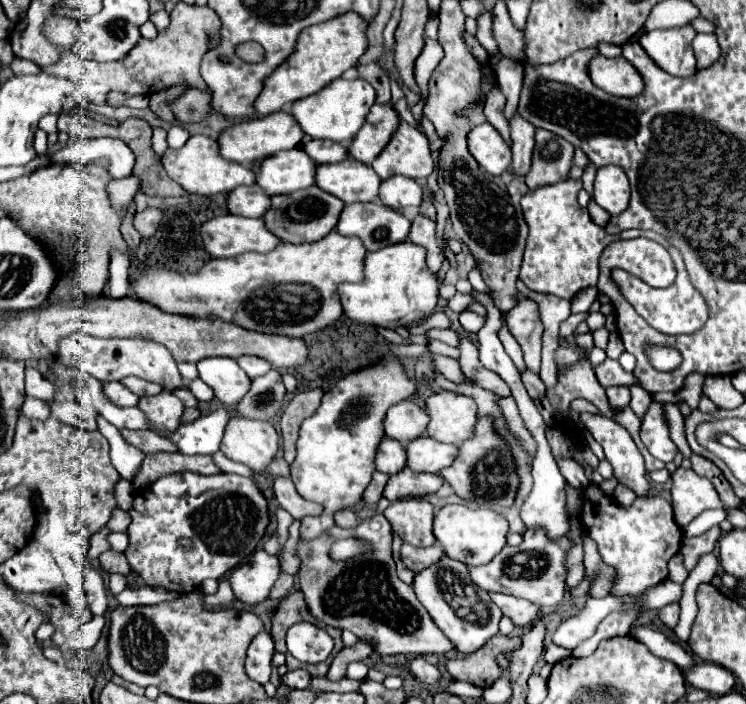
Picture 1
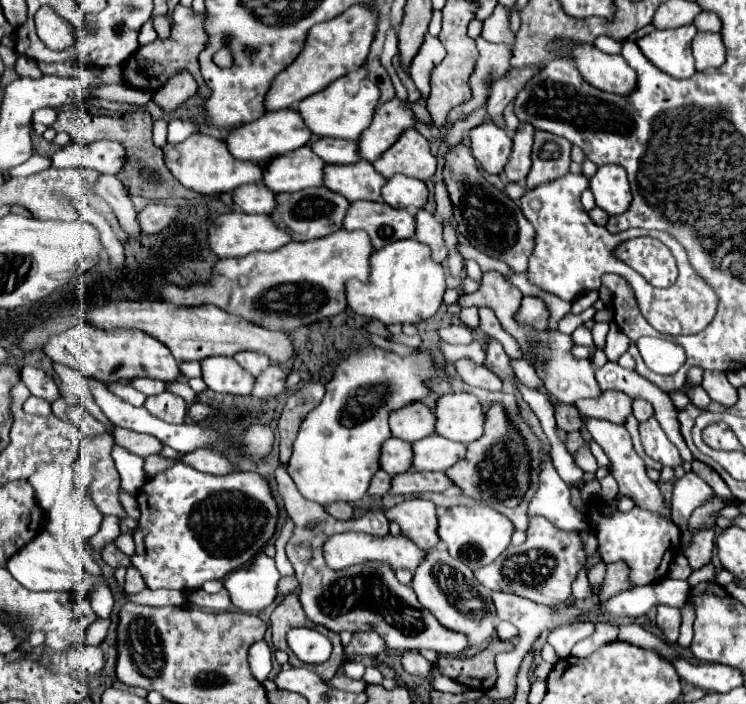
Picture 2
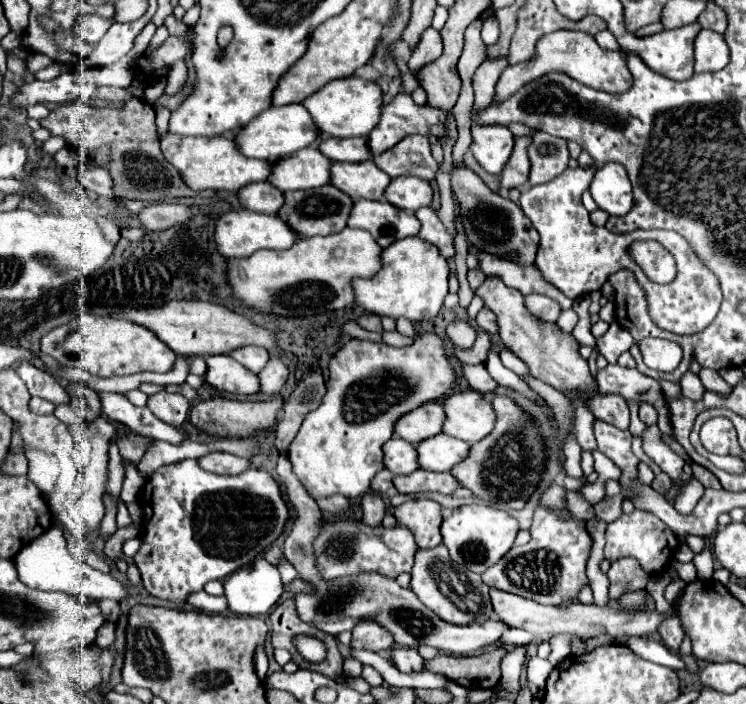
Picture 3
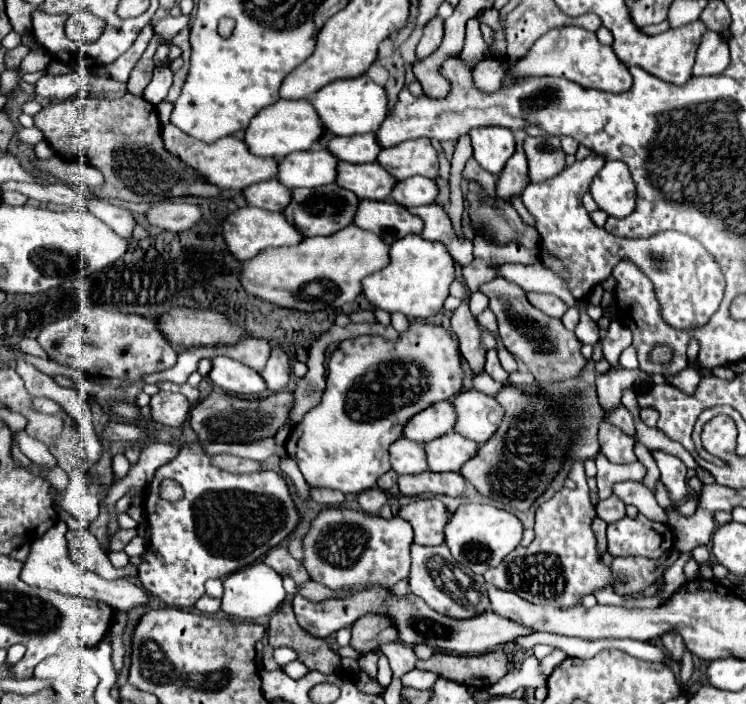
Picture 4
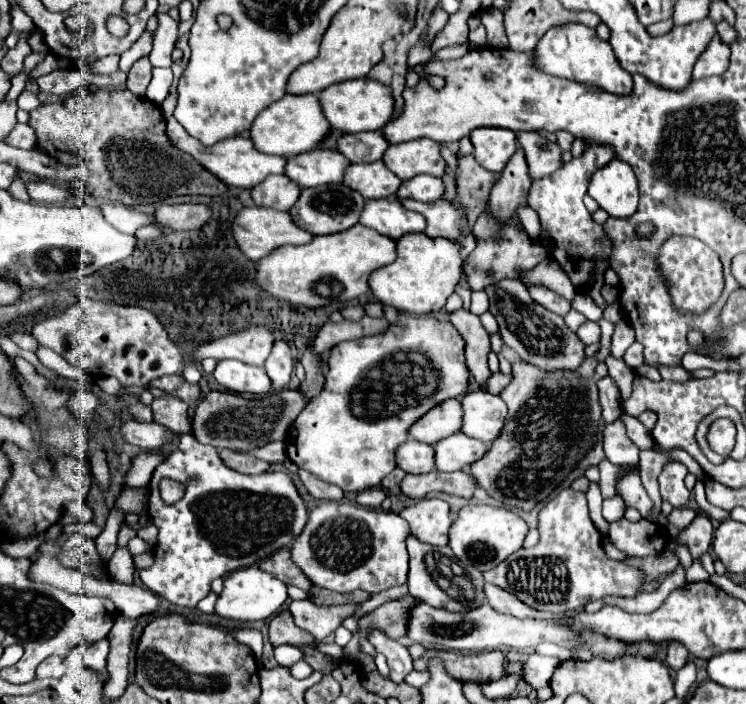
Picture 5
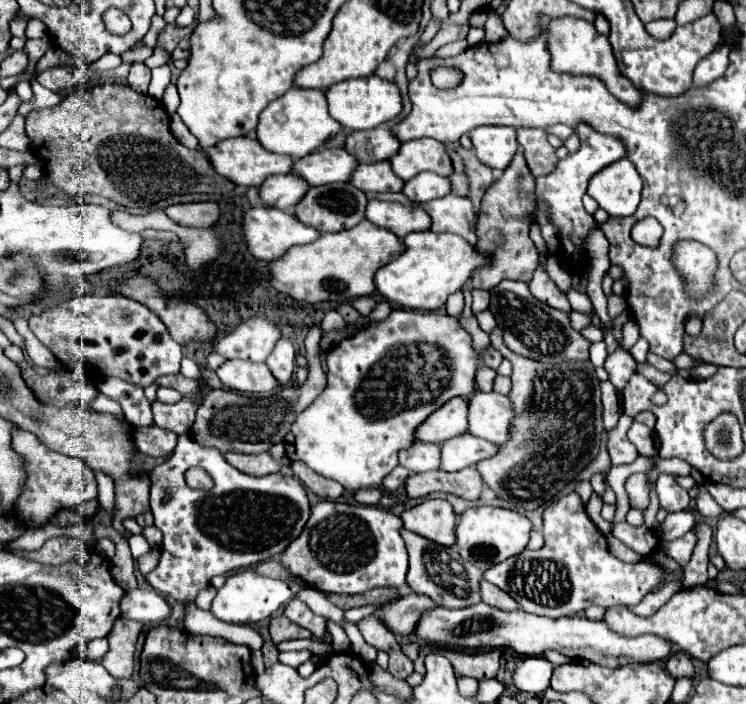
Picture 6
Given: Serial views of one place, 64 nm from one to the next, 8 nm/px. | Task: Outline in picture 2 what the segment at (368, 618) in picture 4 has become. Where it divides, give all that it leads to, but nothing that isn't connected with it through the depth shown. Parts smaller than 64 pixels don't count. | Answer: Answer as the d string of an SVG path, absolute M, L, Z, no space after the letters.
M368 630L368 632L356 632L352 636L352 642L348 644L348 648L344 650L346 656L354 656L354 654L364 654L364 656L378 656L382 652L386 652L386 644L384 640L378 636L378 632Z

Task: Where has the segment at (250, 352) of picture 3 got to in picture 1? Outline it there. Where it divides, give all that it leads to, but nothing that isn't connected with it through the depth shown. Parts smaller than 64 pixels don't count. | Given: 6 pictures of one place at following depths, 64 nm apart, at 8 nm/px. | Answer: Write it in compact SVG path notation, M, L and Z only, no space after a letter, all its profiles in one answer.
M240 356L238 358L240 368L254 380L256 376L264 376L264 372L268 372L272 366L268 364L268 360L258 358L258 356Z

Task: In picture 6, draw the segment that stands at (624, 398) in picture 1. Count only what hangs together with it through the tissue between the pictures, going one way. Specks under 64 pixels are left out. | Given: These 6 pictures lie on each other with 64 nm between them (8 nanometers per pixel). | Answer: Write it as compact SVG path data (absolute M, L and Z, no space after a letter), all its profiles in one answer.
M634 422L632 428L628 430L628 438L636 446L640 456L656 456L656 452L658 452L656 438L654 438L654 432L648 426Z

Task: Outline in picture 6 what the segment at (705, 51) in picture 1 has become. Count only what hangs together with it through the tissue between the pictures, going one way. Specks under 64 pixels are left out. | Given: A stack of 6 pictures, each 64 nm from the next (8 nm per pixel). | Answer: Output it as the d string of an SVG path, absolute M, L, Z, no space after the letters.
M722 42L722 44L718 44L716 52L712 52L712 56L706 56L706 58L696 66L696 72L694 72L694 86L696 86L696 88L708 86L710 82L714 82L716 78L720 78L720 76L726 72L728 52L730 52L730 48Z

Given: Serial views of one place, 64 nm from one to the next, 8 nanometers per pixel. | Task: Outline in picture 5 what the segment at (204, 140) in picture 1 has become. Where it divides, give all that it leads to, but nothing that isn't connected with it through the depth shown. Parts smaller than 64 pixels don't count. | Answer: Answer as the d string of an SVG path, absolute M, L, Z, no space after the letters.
M176 118L168 120L168 138L172 140L172 144L176 144L176 148L180 148L182 152L188 152L192 156L196 156L196 160L200 160L200 164L204 164L204 168L208 168L214 176L220 176L220 180L224 180L228 186L236 186L236 188L254 188L256 184L260 184L266 176L270 174L284 174L284 166L286 166L286 158L282 156L270 156L264 152L258 152L252 144L250 138L228 138L228 140L220 140L220 144L214 146L204 146L200 144L196 138L192 138Z

